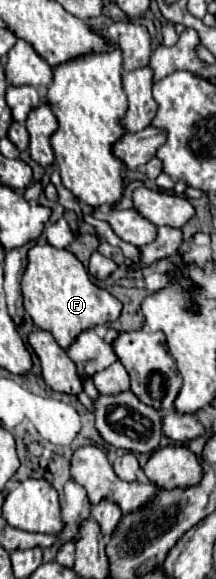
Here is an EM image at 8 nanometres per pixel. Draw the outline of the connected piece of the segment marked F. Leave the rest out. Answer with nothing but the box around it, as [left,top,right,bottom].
[21,243,123,349]

